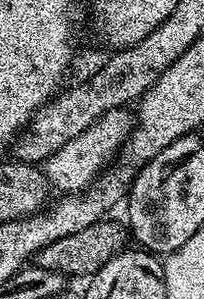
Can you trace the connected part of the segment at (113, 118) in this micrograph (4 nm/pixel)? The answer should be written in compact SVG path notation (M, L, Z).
M127 108L109 110L89 130L81 130L77 138L72 138L70 142L65 142L57 154L53 154L45 162L45 175L48 185L55 188L59 194L78 194L87 191L99 179L101 173L108 167L109 161L118 153L123 146L123 141L131 134L133 127L133 116Z

